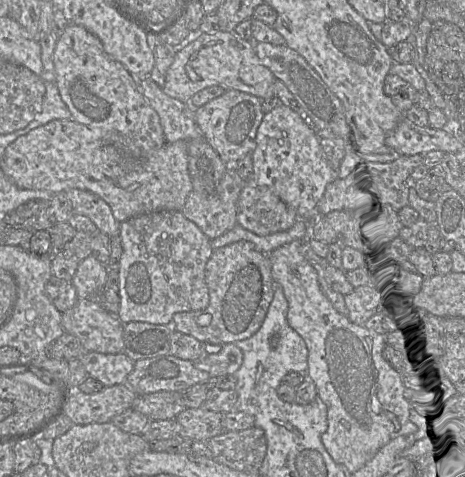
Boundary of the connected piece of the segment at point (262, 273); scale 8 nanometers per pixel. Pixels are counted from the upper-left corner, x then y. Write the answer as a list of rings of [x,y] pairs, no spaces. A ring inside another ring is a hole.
[[[238,241],[214,249],[205,266],[205,281],[209,292],[208,306],[203,310],[174,314],[171,322],[173,330],[193,336],[200,342],[227,344],[245,340],[260,329],[274,295],[274,279],[267,254],[257,250],[255,245],[248,241]]]

